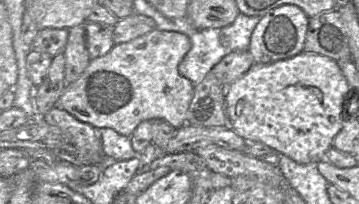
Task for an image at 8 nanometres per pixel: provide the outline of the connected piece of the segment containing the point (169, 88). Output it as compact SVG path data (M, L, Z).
M157 28L130 42L115 44L106 55L91 59L79 78L66 85L55 106L97 129L111 128L127 137L145 120L166 121L178 129L188 122L189 105L194 95L195 85L178 71L179 64L191 47L187 35Z

